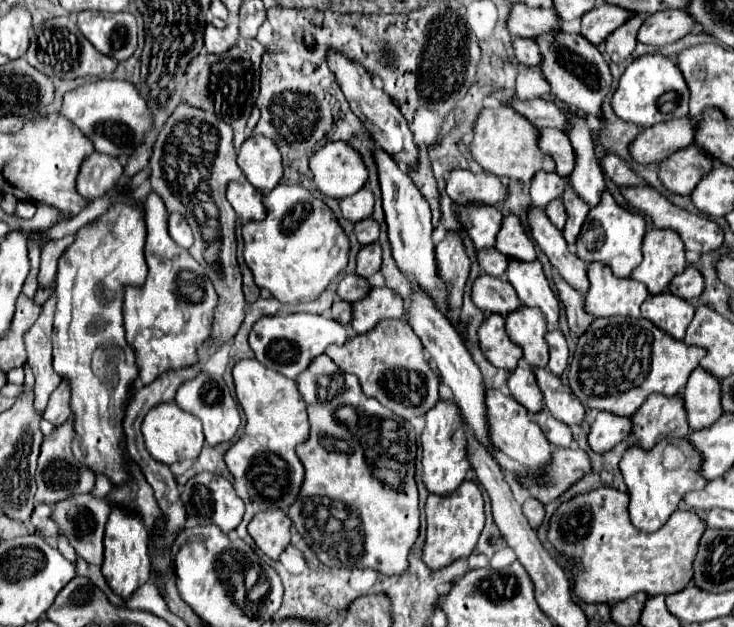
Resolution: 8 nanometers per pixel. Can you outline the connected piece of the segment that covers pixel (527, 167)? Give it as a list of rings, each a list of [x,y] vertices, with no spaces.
[[[503,104],[499,108],[483,108],[475,122],[473,132],[475,132],[475,136],[473,136],[473,144],[471,144],[471,154],[485,172],[491,172],[501,178],[503,176],[517,178],[519,182],[527,184],[527,182],[531,182],[535,172],[539,172],[539,170],[553,172],[555,170],[555,162],[547,154],[543,154],[537,146],[539,130],[523,114],[517,114],[517,110],[513,110],[507,104]]]

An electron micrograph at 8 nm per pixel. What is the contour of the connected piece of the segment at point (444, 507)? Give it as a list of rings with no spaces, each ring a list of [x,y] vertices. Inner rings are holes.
[[[465,480],[453,494],[449,494],[449,498],[437,498],[437,494],[429,494],[425,504],[425,516],[427,540],[423,546],[423,562],[433,570],[445,568],[455,560],[469,556],[477,544],[477,538],[485,524],[481,488],[473,480]]]

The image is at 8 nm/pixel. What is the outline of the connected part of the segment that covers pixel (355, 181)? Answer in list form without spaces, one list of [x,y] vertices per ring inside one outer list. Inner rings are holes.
[[[327,142],[311,158],[311,172],[315,186],[331,198],[345,198],[355,194],[369,180],[369,170],[361,154],[347,142]]]

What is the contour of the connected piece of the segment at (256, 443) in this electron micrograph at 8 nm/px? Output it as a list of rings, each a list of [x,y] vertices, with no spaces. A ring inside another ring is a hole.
[[[241,360],[233,368],[235,396],[245,410],[245,436],[239,438],[225,454],[225,464],[235,480],[241,480],[247,494],[263,510],[289,510],[301,492],[305,468],[295,452],[297,444],[309,438],[307,404],[297,390],[297,382],[261,366],[257,360]]]

